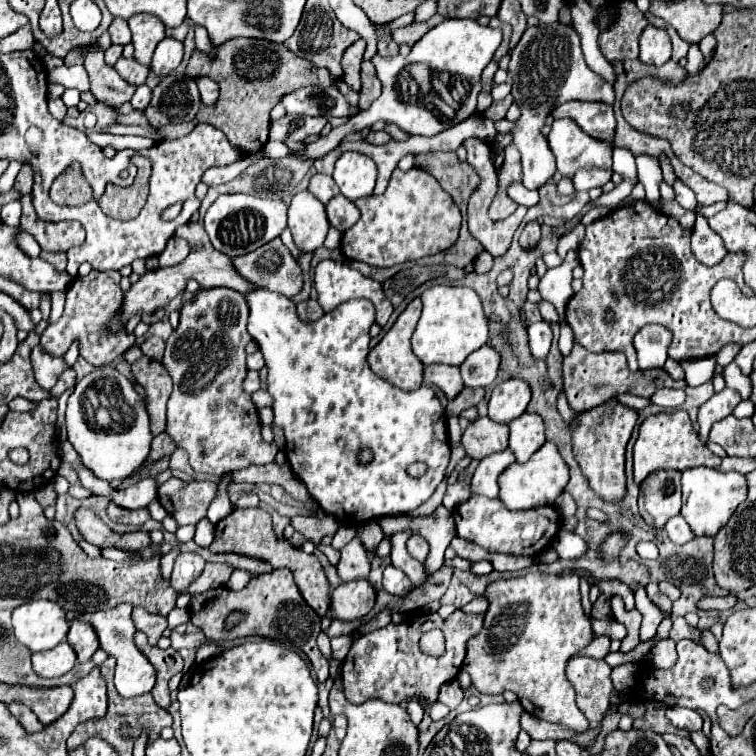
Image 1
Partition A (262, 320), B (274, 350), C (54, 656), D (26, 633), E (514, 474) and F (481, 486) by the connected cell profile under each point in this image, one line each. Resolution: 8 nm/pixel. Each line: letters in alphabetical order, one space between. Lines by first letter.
A B
C
D
E
F

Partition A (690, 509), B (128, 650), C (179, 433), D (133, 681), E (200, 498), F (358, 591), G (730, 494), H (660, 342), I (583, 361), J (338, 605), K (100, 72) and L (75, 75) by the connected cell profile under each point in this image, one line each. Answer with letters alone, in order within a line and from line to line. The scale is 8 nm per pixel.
A G
B D
C
E
F J
H
I
K
L

